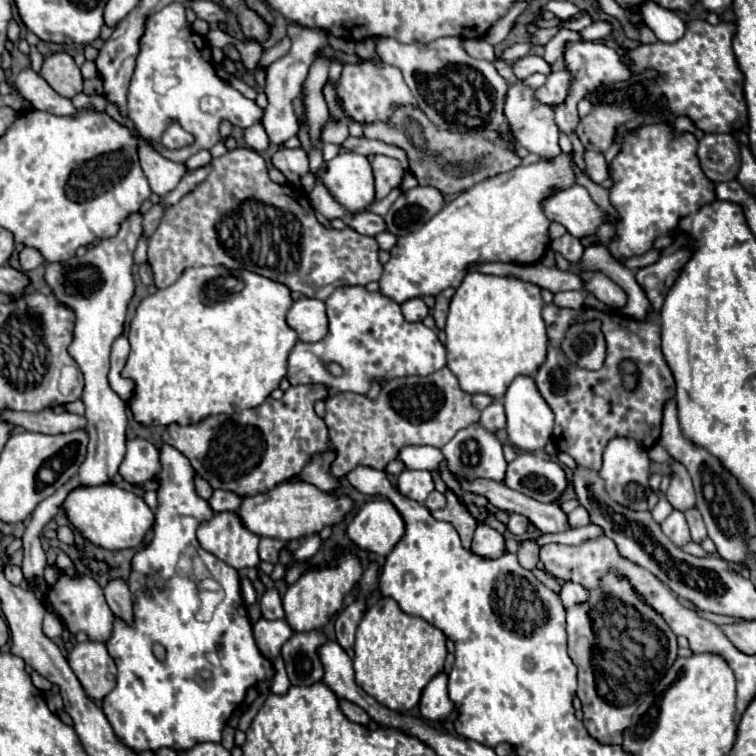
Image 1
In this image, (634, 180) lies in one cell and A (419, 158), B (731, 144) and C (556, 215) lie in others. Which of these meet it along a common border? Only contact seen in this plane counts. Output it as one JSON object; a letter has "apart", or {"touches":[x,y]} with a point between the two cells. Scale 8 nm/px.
{"A":"apart","B":{"touches":[701,167]},"C":{"touches":[611,226]}}

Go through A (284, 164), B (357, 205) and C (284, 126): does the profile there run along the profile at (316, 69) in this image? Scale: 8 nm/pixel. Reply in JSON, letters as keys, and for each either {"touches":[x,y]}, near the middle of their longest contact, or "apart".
{"A":{"touches":[308,161]},"B":{"touches":[317,169]},"C":{"touches":[308,70]}}

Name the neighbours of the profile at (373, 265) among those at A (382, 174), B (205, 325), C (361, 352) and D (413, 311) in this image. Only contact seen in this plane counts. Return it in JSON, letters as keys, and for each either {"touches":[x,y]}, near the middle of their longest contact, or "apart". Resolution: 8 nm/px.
{"A":"apart","B":{"touches":[228,269]},"C":{"touches":[343,286]},"D":"apart"}

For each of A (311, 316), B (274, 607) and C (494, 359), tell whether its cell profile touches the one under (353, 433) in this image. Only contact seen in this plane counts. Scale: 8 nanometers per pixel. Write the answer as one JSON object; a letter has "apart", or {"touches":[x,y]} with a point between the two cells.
{"A":"apart","B":"apart","C":{"touches":[457,381]}}

